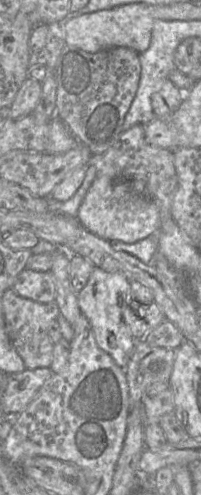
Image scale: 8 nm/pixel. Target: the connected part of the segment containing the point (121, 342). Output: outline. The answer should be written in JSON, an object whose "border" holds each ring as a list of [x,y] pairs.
{"border":[[[95,267],[86,286],[77,294],[82,313],[89,320],[96,343],[107,352],[115,363],[125,369],[136,339],[123,320],[123,310],[130,300],[130,281],[119,273],[110,273]]]}

